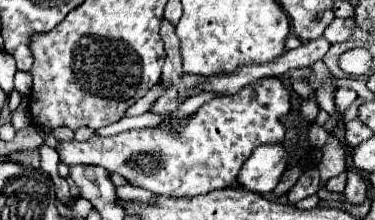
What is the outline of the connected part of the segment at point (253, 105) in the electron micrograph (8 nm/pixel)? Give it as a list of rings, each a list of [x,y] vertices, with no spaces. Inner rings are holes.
[[[276,77],[244,87],[236,95],[222,95],[202,105],[186,119],[180,133],[132,129],[118,135],[94,135],[88,141],[58,141],[60,161],[72,165],[100,165],[126,177],[132,185],[168,197],[194,197],[234,185],[240,167],[258,145],[284,141],[284,117],[290,113],[290,95]]]

